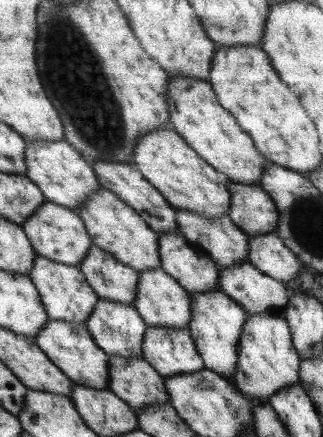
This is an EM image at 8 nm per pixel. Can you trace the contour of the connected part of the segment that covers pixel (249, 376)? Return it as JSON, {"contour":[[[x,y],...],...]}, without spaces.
{"contour":[[[280,312],[246,316],[237,344],[236,372],[232,381],[244,395],[268,400],[272,393],[298,383],[300,358],[295,354],[290,327]]]}

